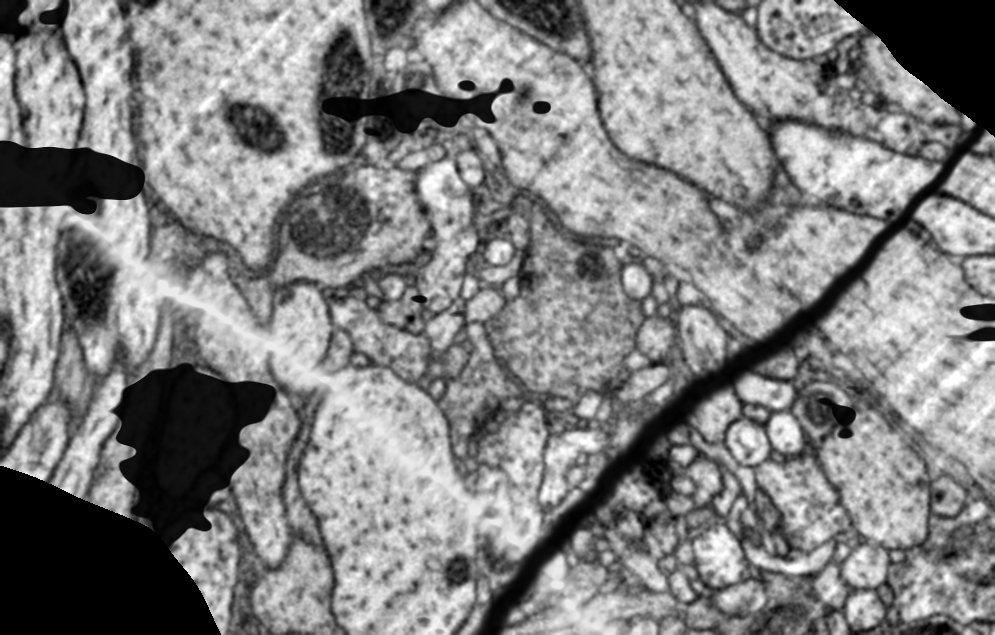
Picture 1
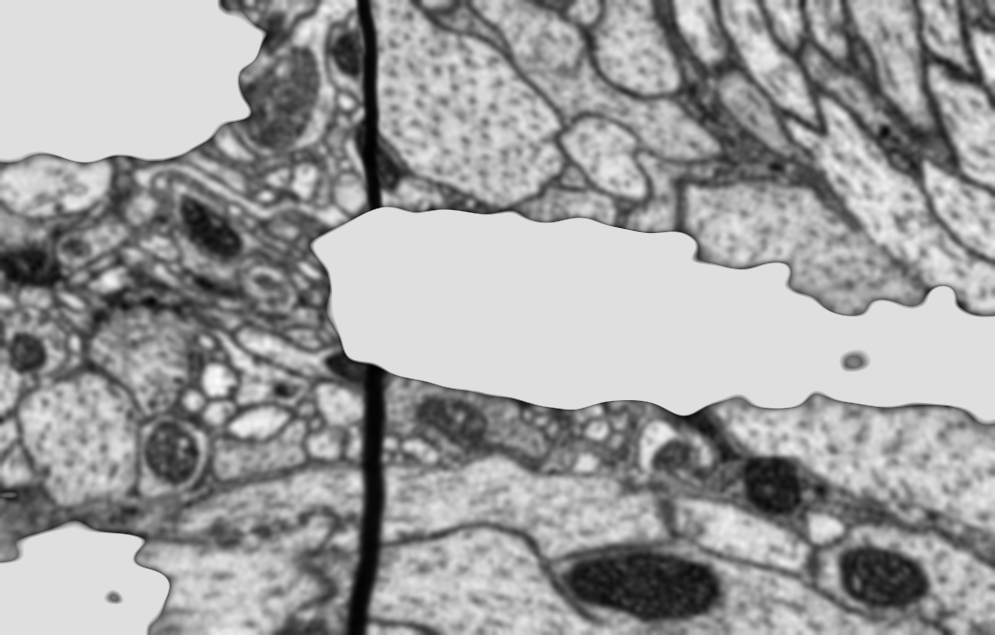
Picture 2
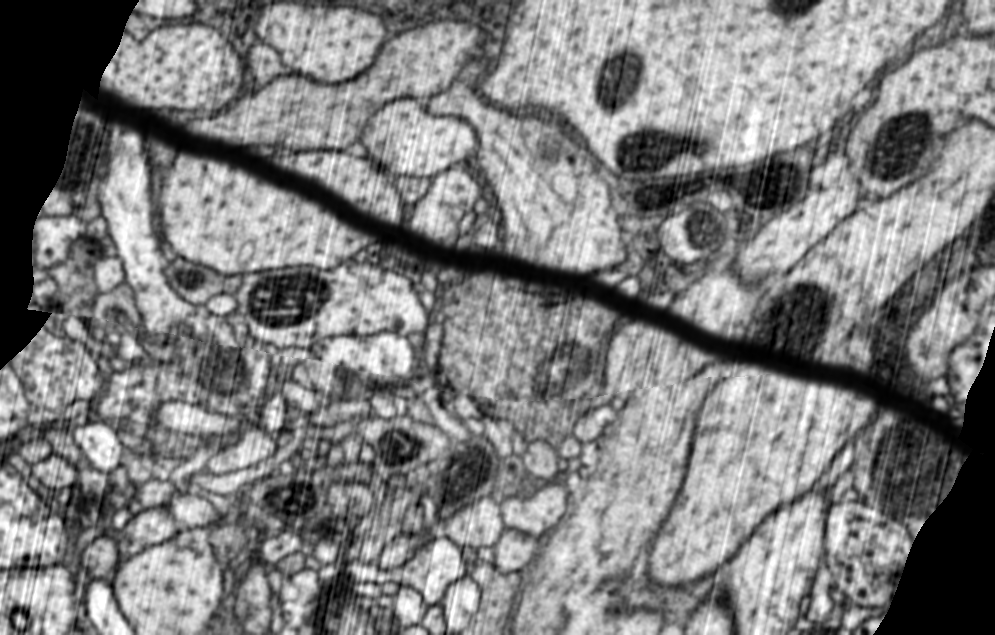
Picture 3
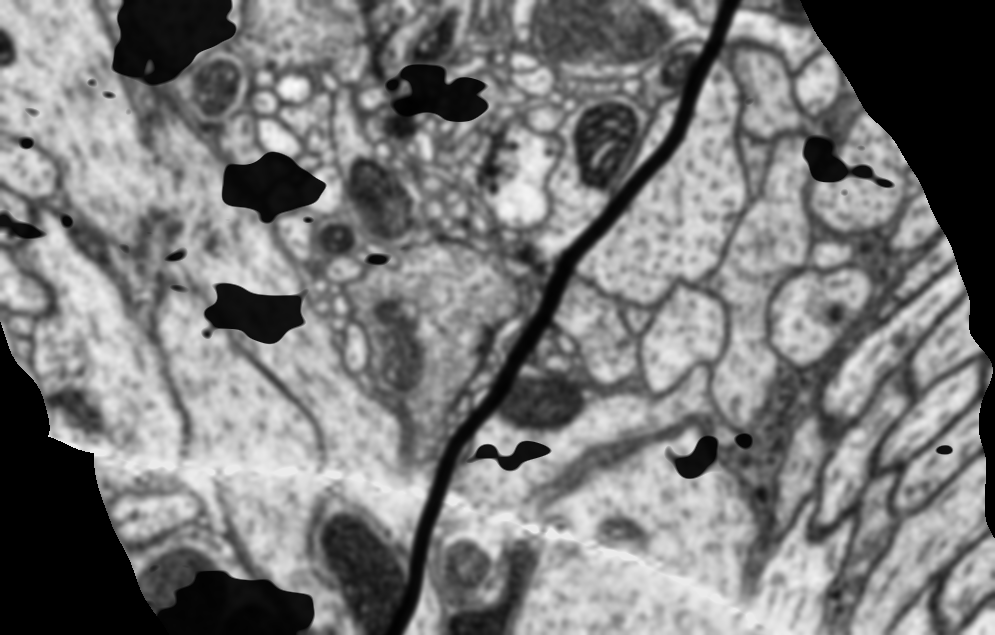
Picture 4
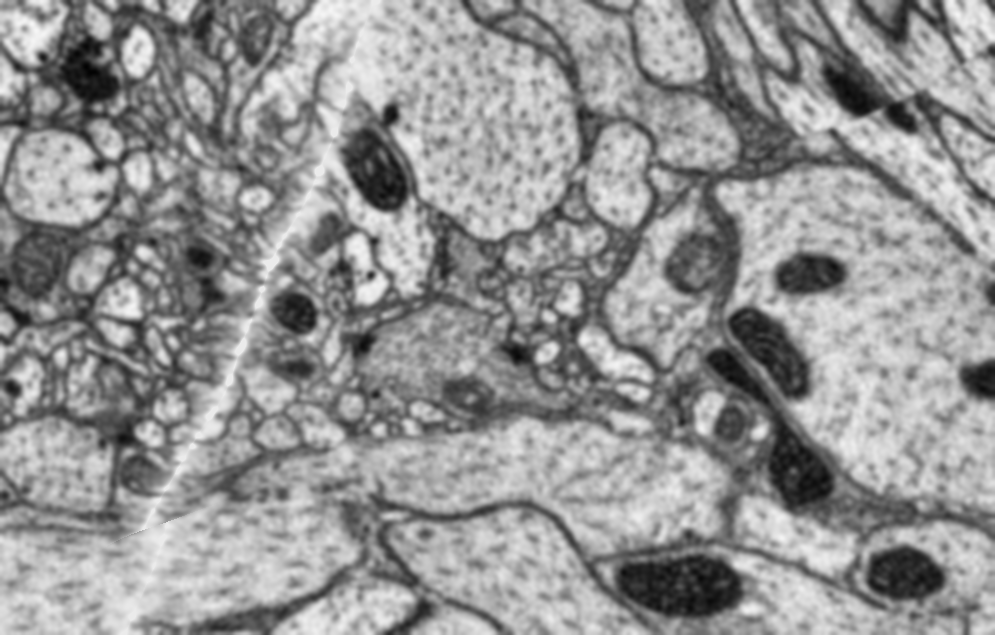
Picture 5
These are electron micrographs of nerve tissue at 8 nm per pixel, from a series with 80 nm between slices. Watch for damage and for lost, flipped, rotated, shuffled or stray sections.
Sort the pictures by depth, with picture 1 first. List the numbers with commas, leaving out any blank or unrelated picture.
1, 5, 3, 2, 4

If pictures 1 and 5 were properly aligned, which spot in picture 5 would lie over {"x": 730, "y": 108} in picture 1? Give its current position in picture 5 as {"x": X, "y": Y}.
{"x": 484, "y": 602}

